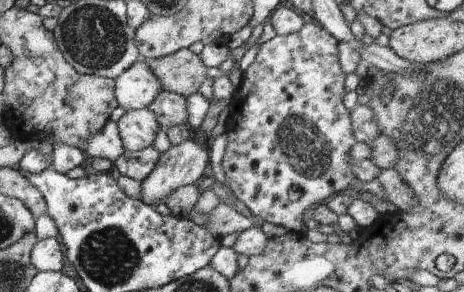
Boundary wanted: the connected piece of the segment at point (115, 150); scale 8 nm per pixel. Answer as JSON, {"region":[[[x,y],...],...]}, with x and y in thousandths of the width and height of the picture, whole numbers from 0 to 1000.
{"region":[[[235,408],[222,445],[185,486],[185,517],[200,541],[231,545],[239,562],[248,562],[269,517],[250,421]]]}

